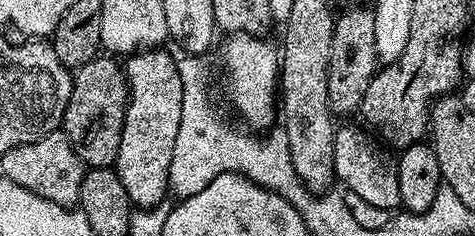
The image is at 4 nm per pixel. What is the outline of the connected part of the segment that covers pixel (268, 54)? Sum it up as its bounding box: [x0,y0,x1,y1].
[225,35,281,131]

